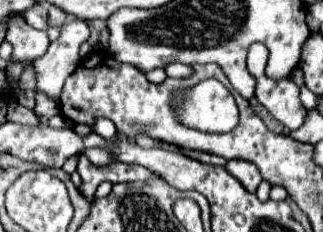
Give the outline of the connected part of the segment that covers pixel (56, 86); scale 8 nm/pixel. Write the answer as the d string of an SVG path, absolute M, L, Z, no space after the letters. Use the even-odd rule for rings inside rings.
M81 19L67 21L61 27L61 37L49 45L49 51L33 63L37 71L37 89L51 97L59 97L65 80L79 65L79 47L91 35L89 25Z

